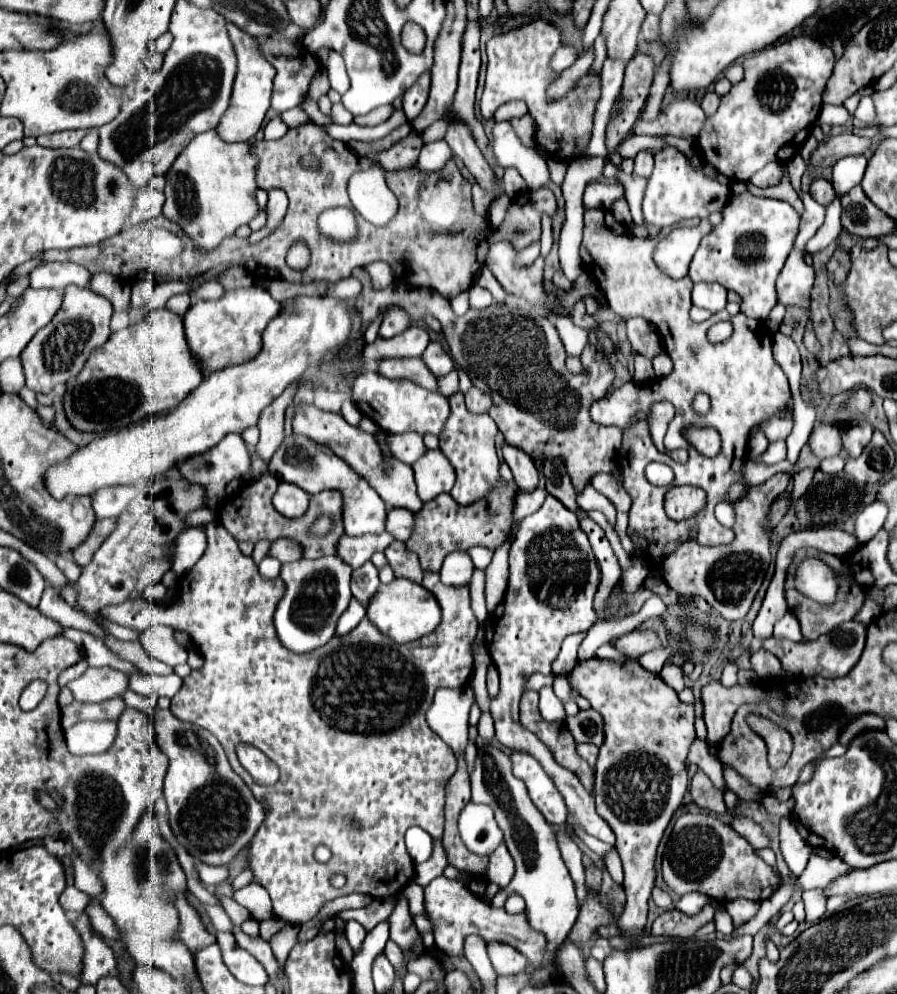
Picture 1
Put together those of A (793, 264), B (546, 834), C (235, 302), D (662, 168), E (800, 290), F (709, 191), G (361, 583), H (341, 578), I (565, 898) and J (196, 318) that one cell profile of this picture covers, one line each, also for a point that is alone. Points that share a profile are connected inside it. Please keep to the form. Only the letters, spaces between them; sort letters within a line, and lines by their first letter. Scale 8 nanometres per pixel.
A E
B I
C J
D F
G
H

